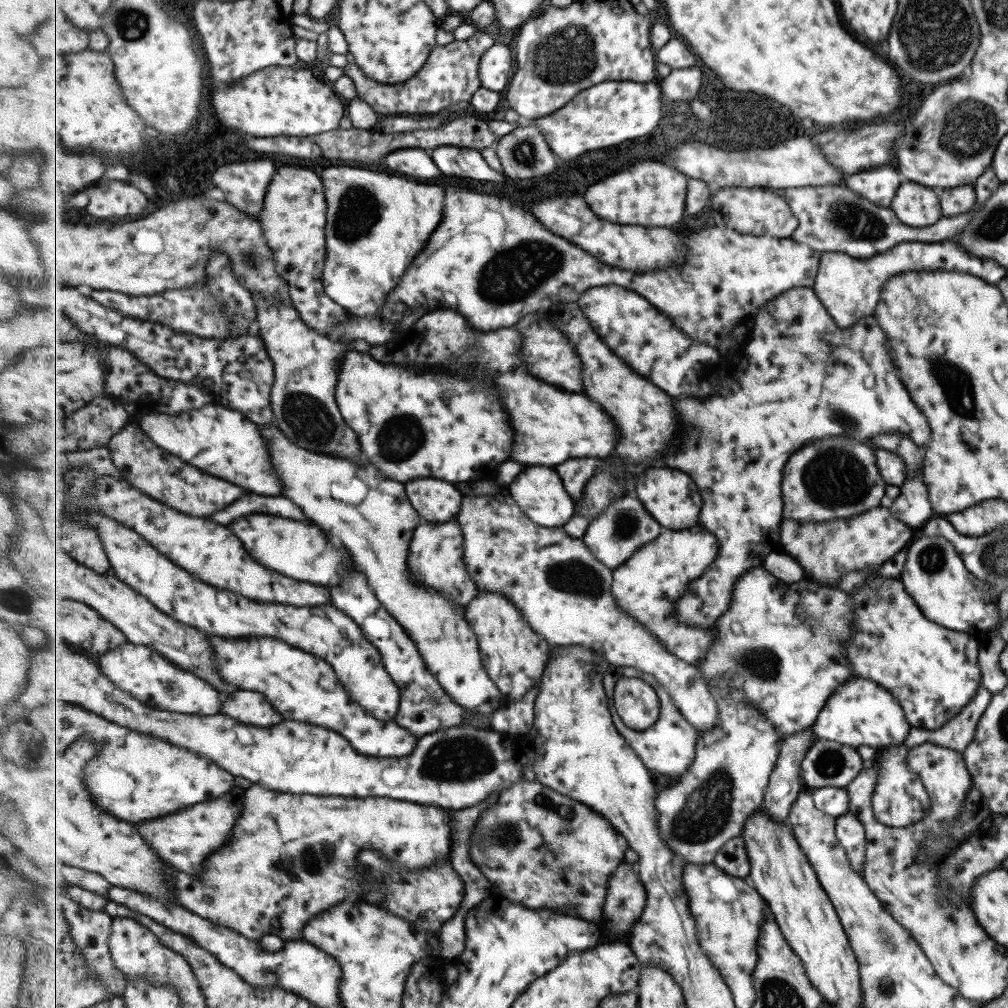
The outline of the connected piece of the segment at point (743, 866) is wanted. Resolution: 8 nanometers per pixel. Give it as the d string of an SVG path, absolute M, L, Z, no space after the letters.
M735 837L725 844L721 852L717 853L714 862L725 873L735 877L745 878L751 874L751 858L747 854L745 838Z

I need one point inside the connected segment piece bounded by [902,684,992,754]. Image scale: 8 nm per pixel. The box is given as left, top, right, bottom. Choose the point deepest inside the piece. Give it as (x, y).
(955, 734)

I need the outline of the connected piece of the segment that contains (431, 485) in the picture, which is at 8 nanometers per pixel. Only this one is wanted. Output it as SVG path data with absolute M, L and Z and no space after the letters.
M418 478L406 484L408 498L426 522L447 522L458 517L465 495L451 482Z

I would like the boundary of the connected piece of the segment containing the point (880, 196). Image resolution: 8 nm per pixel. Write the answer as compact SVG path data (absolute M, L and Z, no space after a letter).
M881 166L847 175L842 183L869 202L887 208L899 186L899 176L893 168Z

